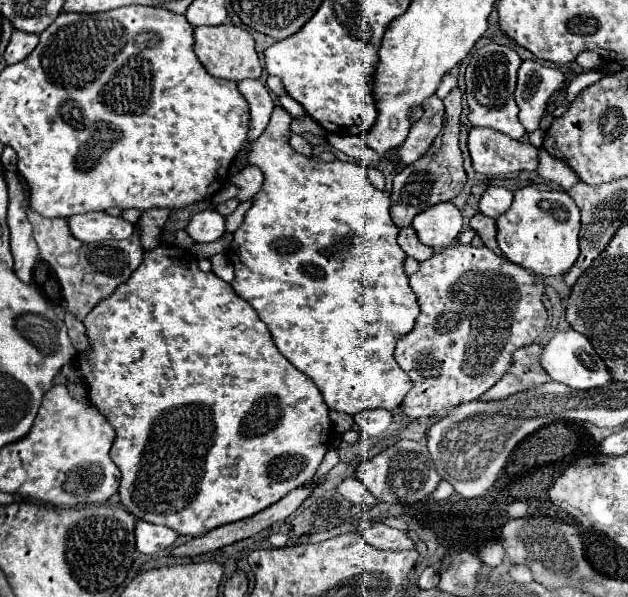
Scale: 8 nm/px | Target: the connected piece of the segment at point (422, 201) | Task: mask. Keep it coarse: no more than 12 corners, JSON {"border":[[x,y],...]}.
{"border":[[460,91],[440,137],[392,183],[392,221],[452,201],[466,183]]}

